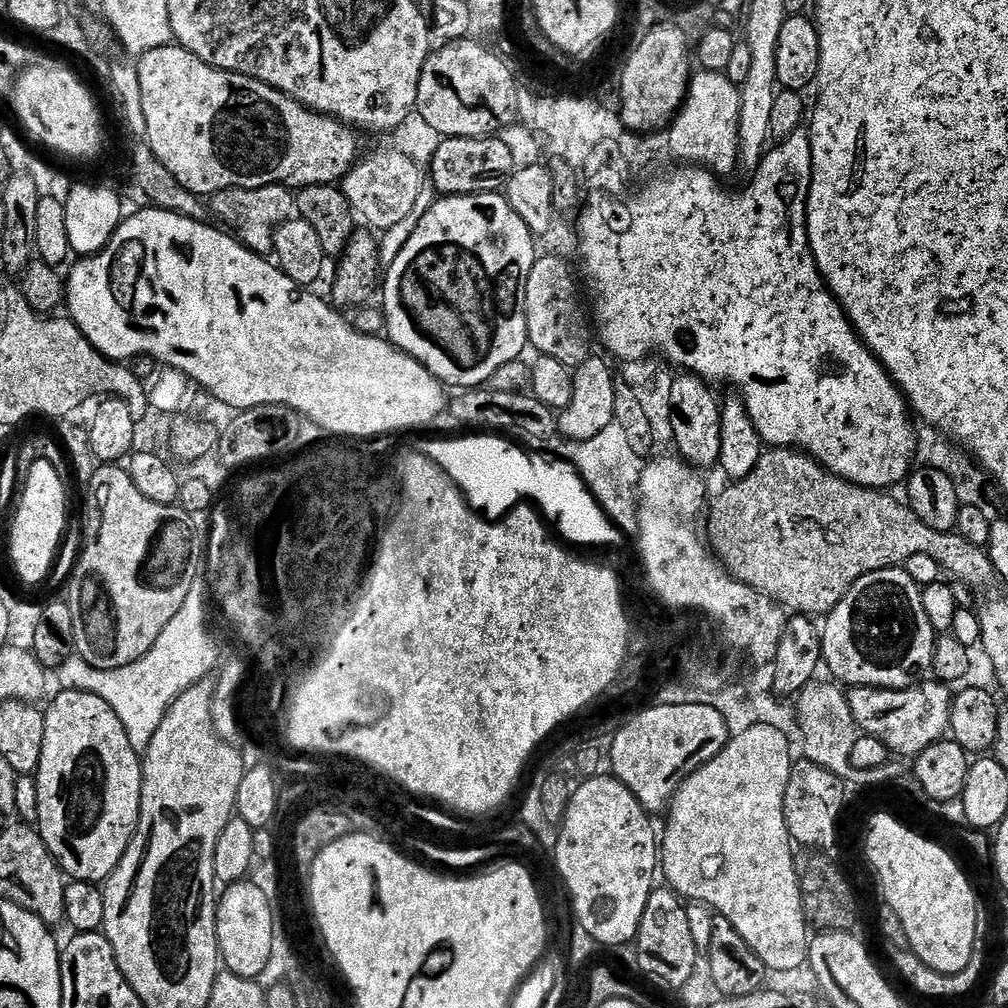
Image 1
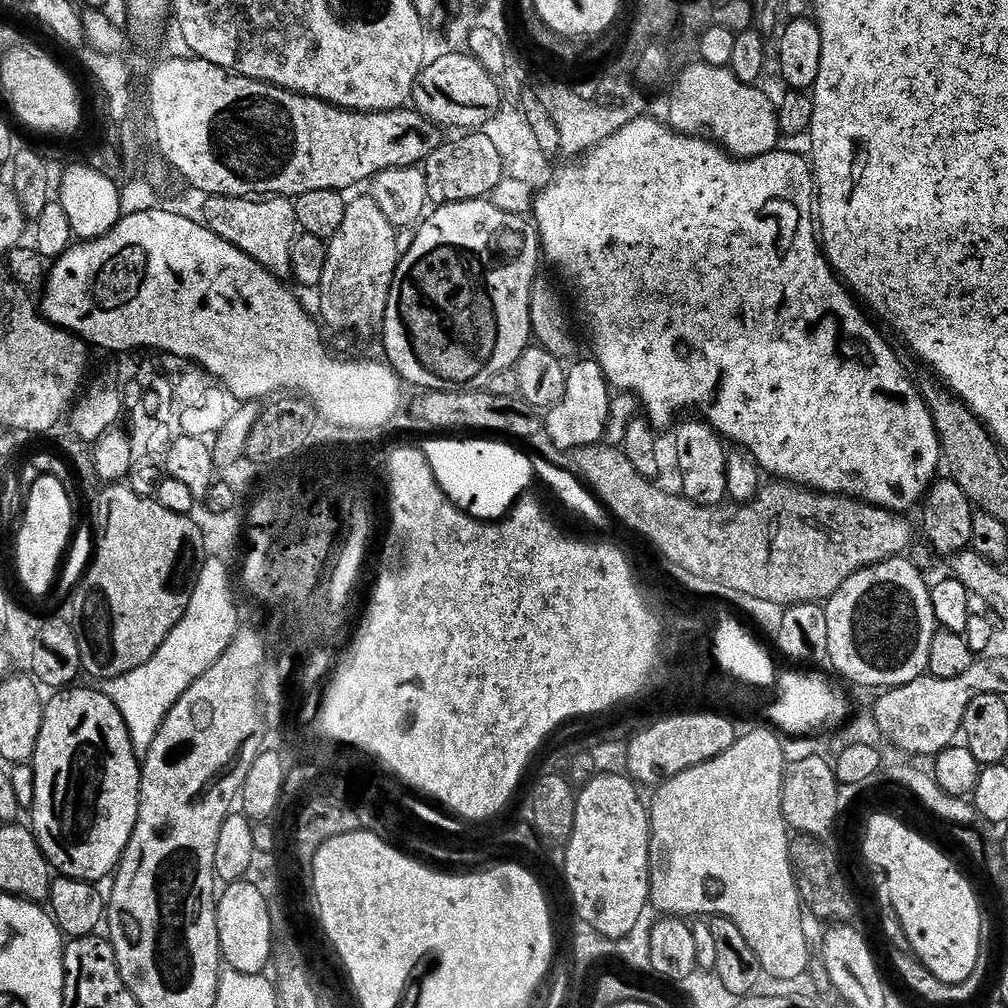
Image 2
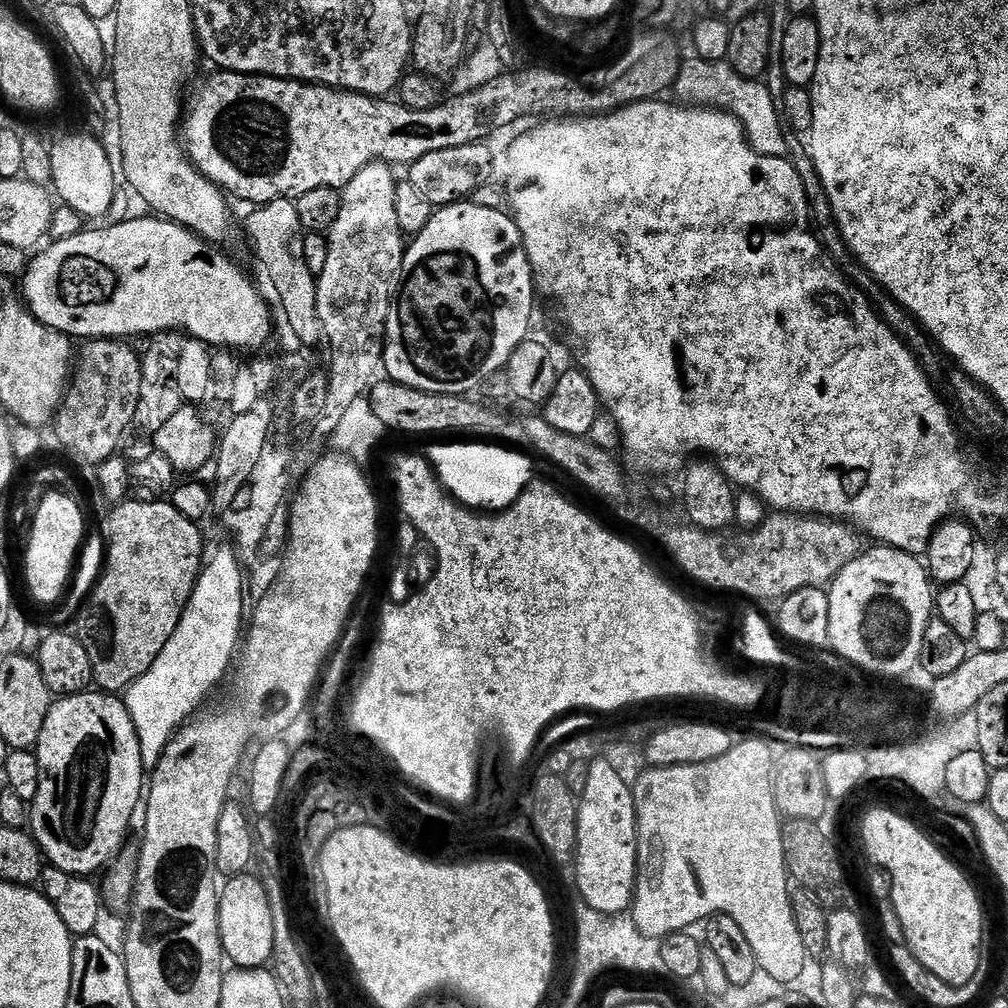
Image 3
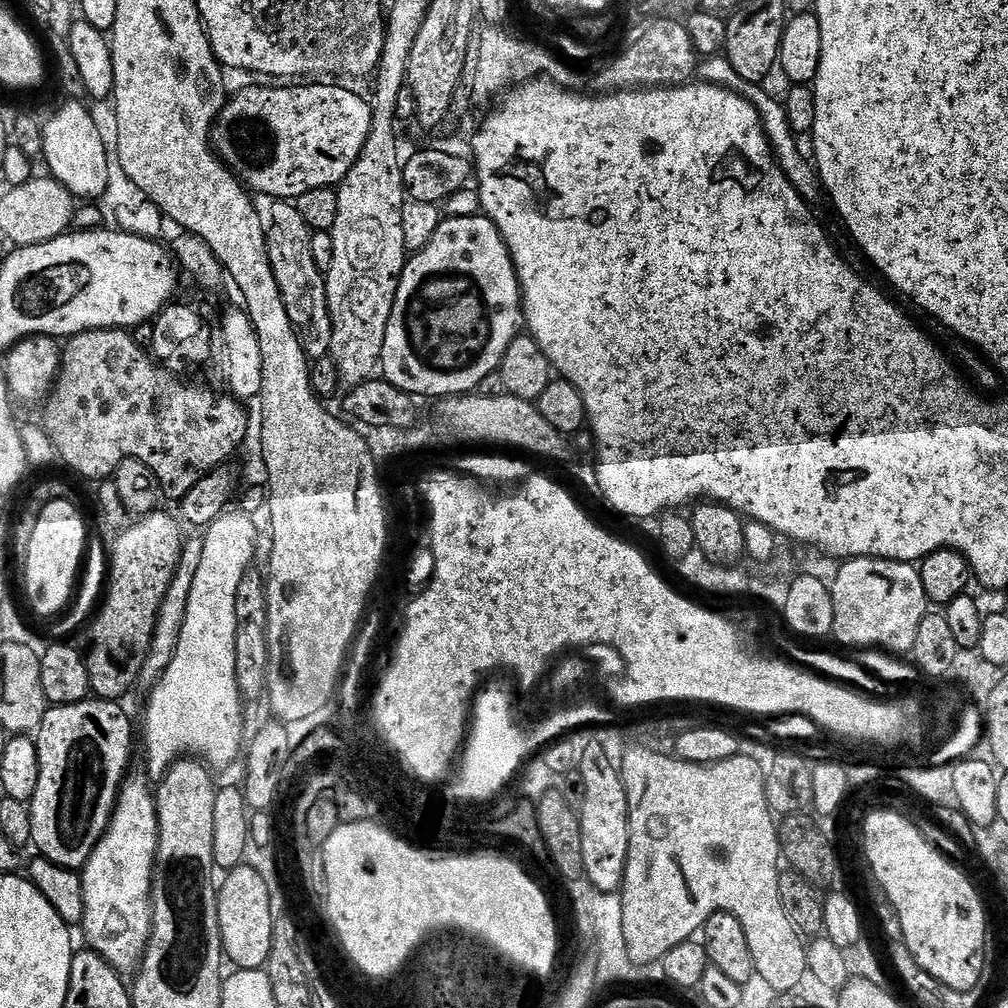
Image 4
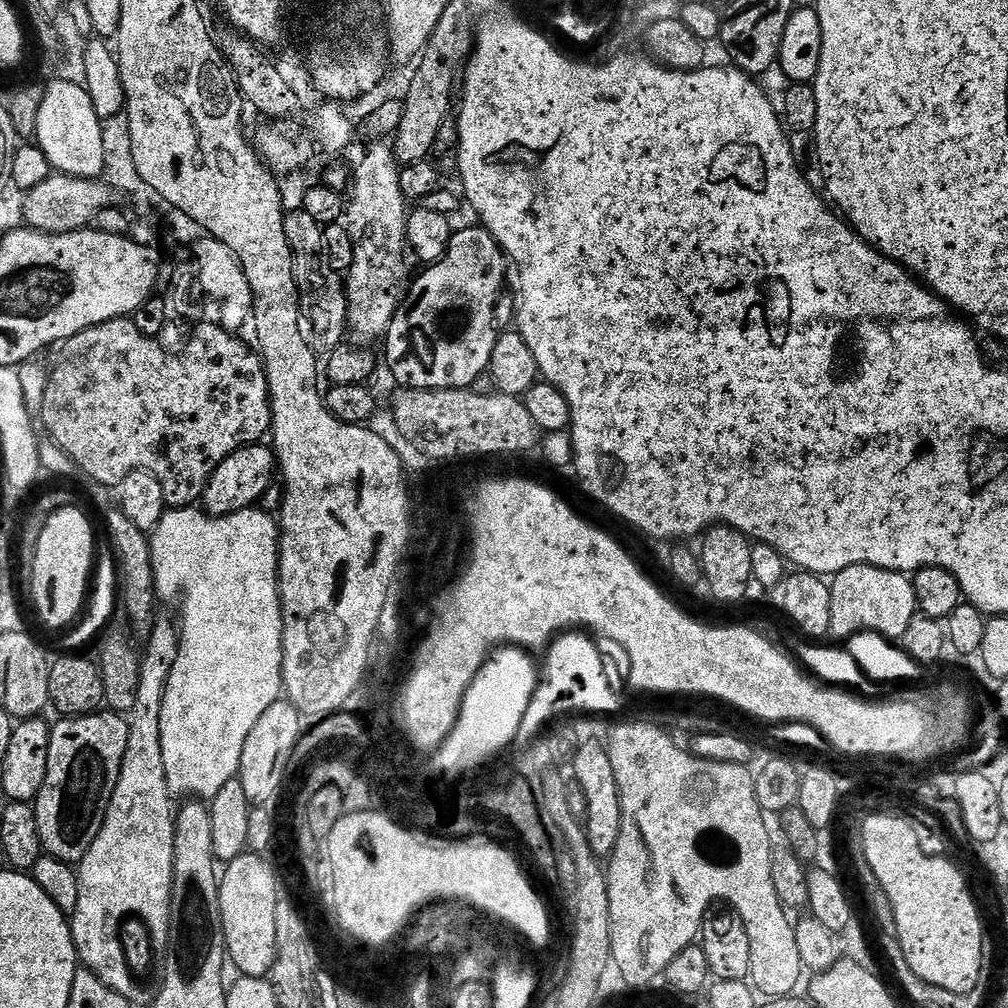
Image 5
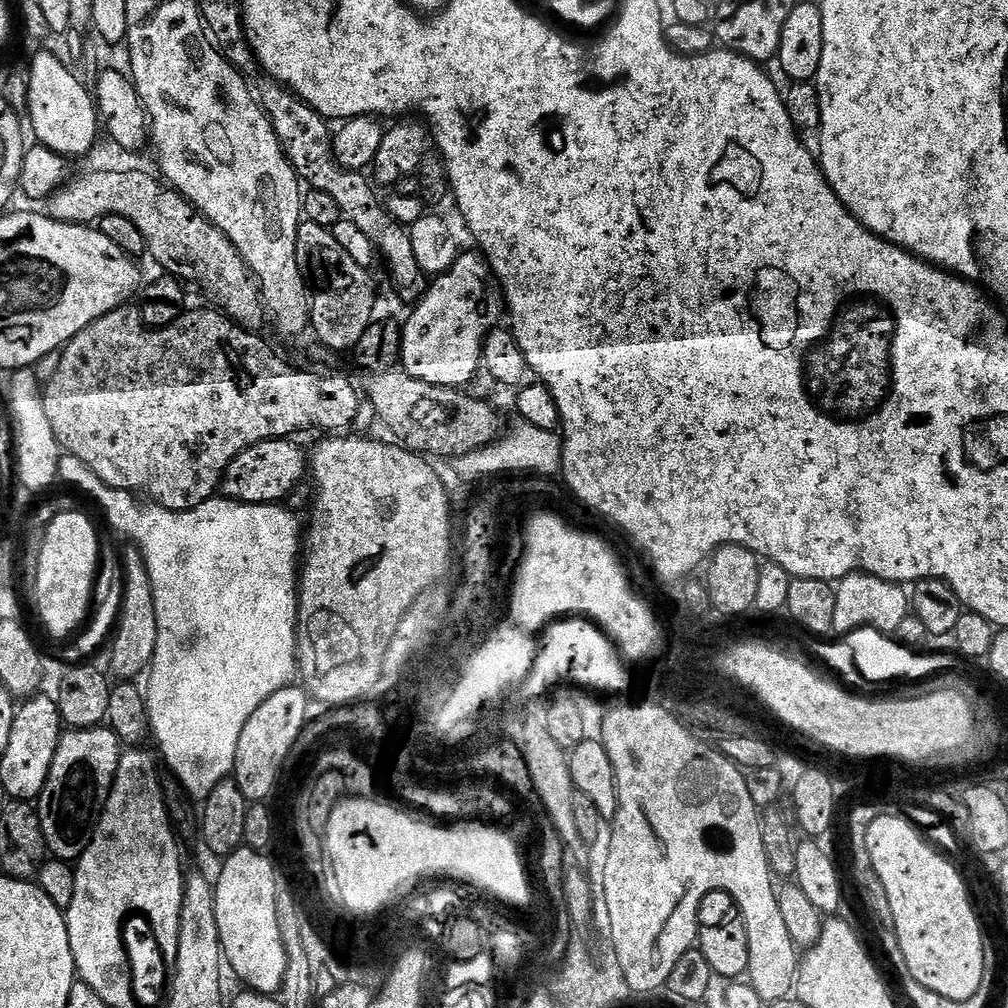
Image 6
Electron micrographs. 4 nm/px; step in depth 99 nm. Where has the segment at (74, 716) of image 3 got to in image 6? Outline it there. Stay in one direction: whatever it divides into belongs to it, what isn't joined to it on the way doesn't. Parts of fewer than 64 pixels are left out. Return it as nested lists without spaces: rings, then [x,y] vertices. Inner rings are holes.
[[[107,726],[74,728],[61,735],[46,786],[38,797],[44,842],[55,859],[75,862],[90,846],[118,774],[121,751],[120,739]]]

